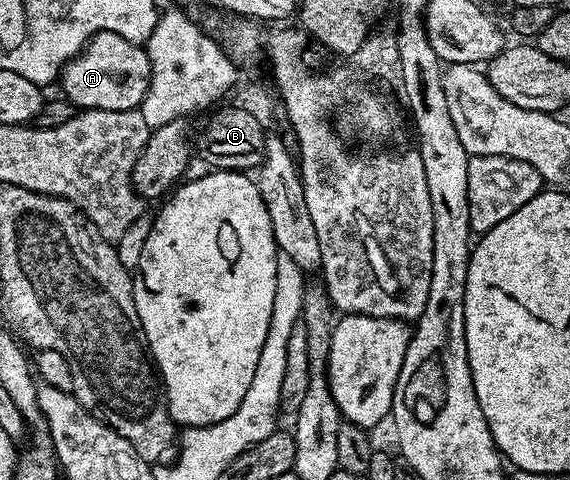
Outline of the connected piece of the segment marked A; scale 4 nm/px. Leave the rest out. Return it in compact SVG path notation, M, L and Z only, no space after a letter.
M101 30L92 36L84 49L75 58L65 64L59 76L62 96L72 102L77 109L123 111L136 109L140 106L147 89L150 88L151 63L148 52L137 43L129 42L126 38L110 30Z

